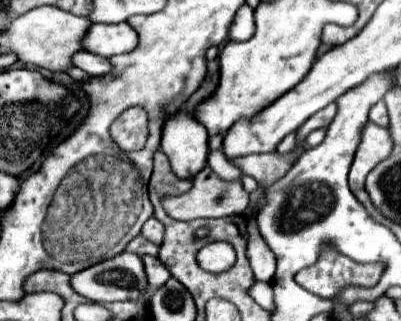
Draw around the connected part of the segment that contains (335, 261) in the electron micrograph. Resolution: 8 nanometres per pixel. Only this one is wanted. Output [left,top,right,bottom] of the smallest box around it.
[296,249,380,299]

